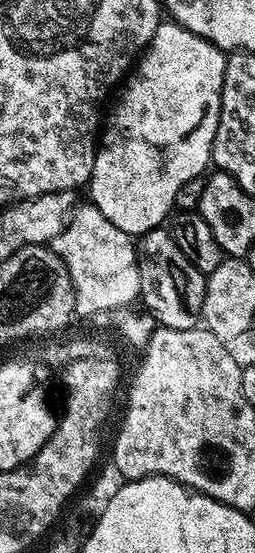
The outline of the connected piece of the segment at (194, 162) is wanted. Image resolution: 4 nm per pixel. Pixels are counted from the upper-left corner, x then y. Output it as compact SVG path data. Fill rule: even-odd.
M159 20L152 39L146 44L145 49L142 50L136 64L133 66L132 72L125 78L124 84L121 86L121 89L123 88L122 94L120 94L120 89L120 92L117 94L117 97L119 96L118 102L115 103L114 110L110 113L110 118L108 118L109 113L105 118L104 128L100 133L100 144L97 146L94 155L94 166L88 182L88 190L90 189L89 200L98 208L100 215L104 215L104 219L108 219L108 223L112 223L120 231L131 235L141 235L159 228L171 216L172 210L175 208L174 200L176 195L180 195L180 187L184 187L184 183L188 183L194 177L202 177L207 172L208 166L211 164L210 152L212 151L212 143L214 142L216 127L220 119L220 103L222 102L222 84L224 83L226 59L227 54L223 50L217 49L208 39L188 31L184 26L178 25L172 20Z

